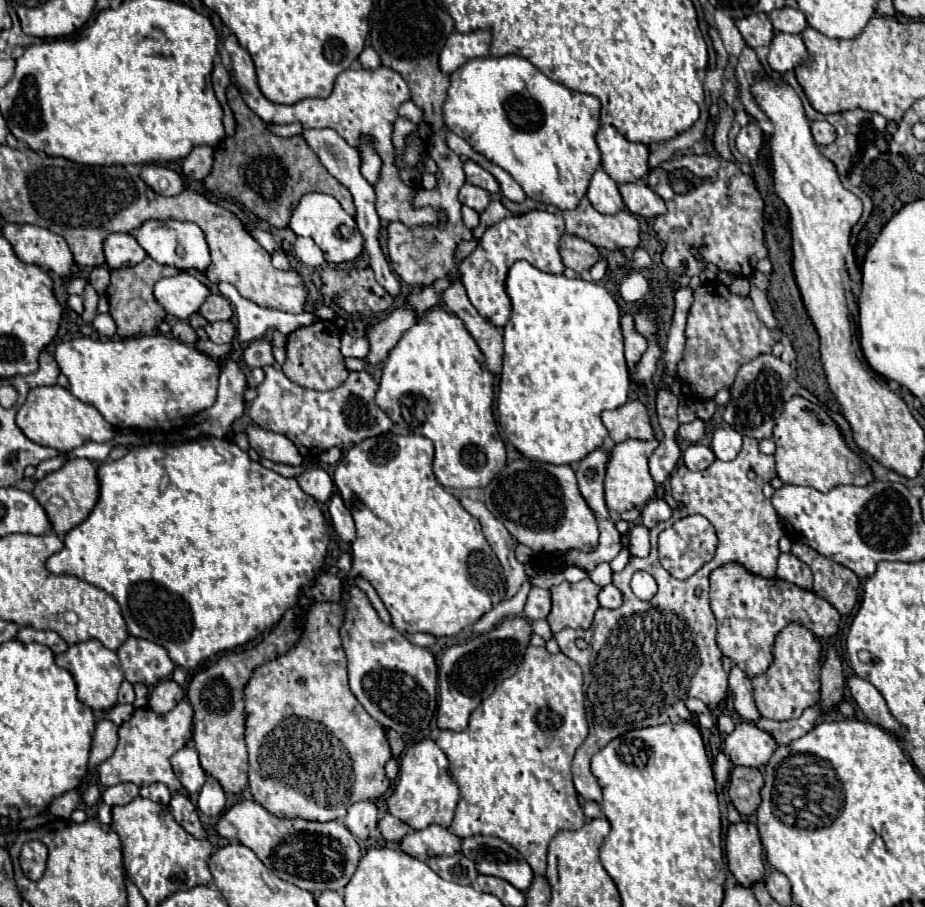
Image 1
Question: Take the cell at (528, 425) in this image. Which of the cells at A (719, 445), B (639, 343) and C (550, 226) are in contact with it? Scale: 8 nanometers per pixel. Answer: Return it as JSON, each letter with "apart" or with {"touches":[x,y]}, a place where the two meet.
{"A":"apart","B":{"touches":[623,345]},"C":{"touches":[506,277]}}

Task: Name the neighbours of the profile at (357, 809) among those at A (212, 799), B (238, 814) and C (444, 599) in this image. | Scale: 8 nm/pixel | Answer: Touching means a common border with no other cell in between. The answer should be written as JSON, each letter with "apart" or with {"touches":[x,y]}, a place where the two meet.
{"A":"apart","B":{"touches":[350,831]},"C":"apart"}

